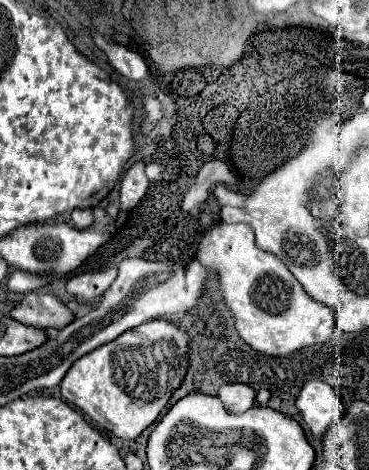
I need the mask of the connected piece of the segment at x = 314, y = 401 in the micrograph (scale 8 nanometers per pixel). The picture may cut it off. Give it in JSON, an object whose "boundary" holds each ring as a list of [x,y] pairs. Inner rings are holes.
{"boundary":[[[322,380],[304,382],[296,406],[304,422],[316,436],[322,436],[328,430],[328,424],[344,414],[344,406],[338,394],[328,382]]]}

